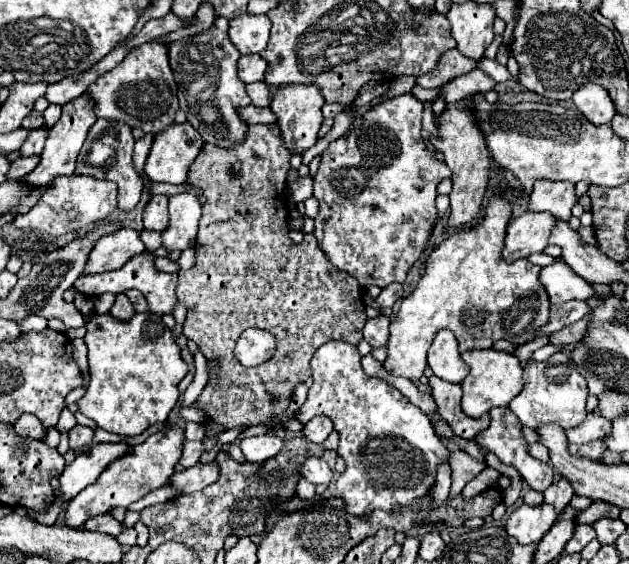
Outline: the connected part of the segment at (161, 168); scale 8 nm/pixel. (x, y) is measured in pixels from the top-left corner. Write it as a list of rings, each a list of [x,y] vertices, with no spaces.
[[[188,121],[182,125],[172,123],[162,135],[156,135],[144,171],[156,183],[182,185],[186,183],[188,169],[202,145],[200,135]]]

